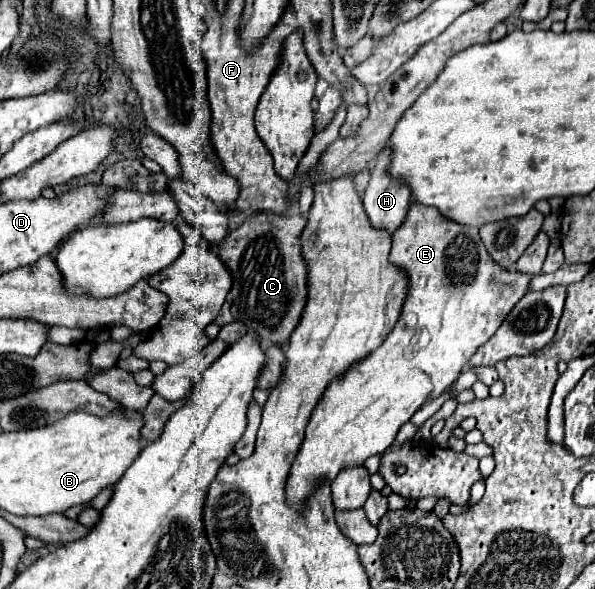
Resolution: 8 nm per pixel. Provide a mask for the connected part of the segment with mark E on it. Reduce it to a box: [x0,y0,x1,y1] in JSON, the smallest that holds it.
[287,202,533,508]

